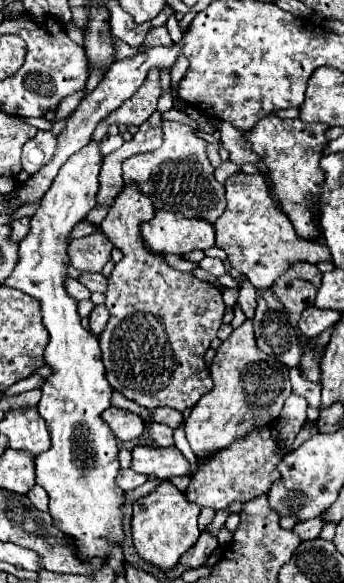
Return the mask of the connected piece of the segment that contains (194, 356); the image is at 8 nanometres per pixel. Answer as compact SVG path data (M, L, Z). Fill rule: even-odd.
M130 182L124 184L100 224L110 242L124 252L124 258L110 274L118 278L114 278L114 284L104 292L110 320L98 336L98 342L106 378L116 392L144 408L168 406L184 412L212 388L212 376L204 364L204 354L222 326L226 306L216 286L194 278L190 272L170 268L142 244L138 224L150 220L150 216L154 216L152 202L142 194L136 182ZM162 276L172 276L172 284ZM106 334L110 334L114 342L106 342Z

